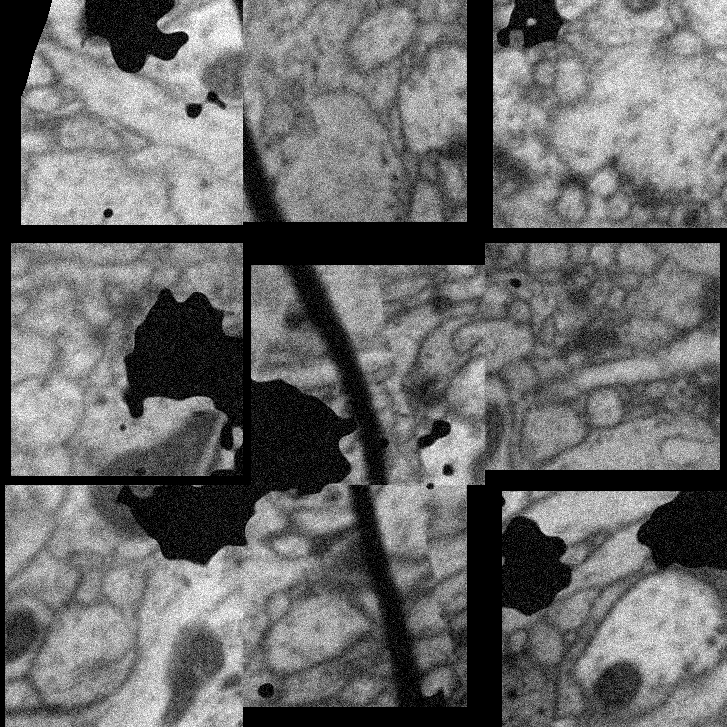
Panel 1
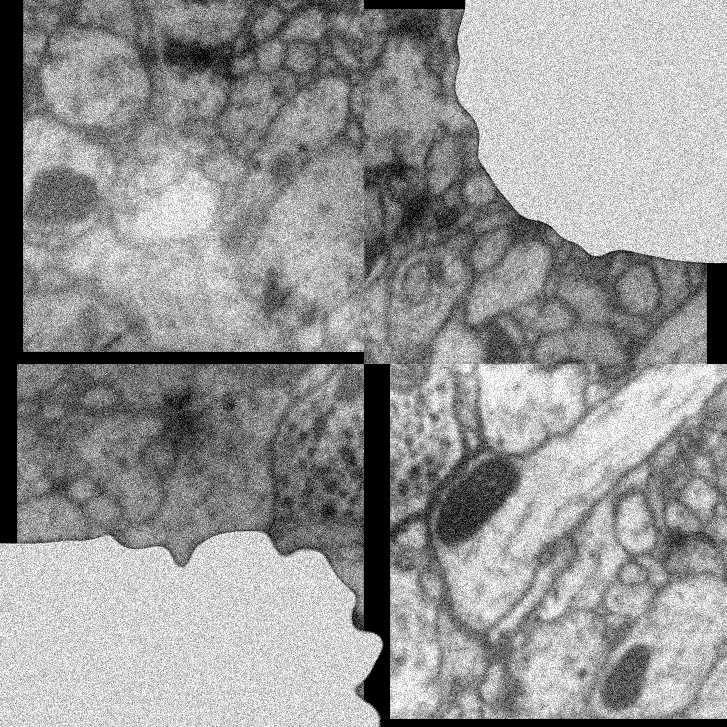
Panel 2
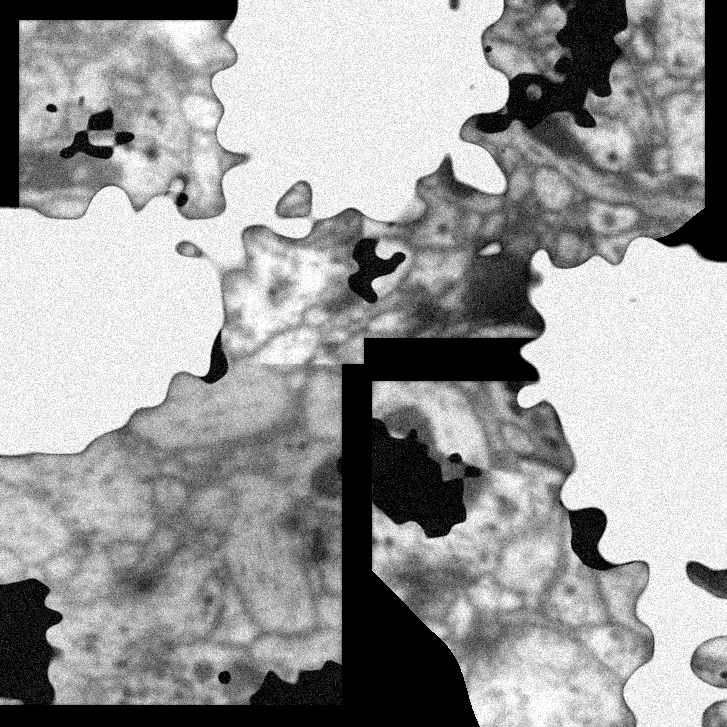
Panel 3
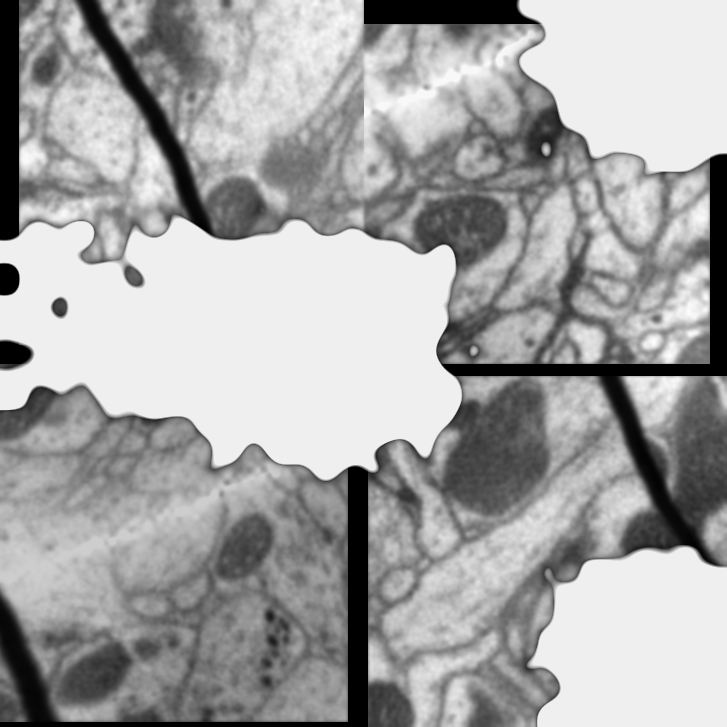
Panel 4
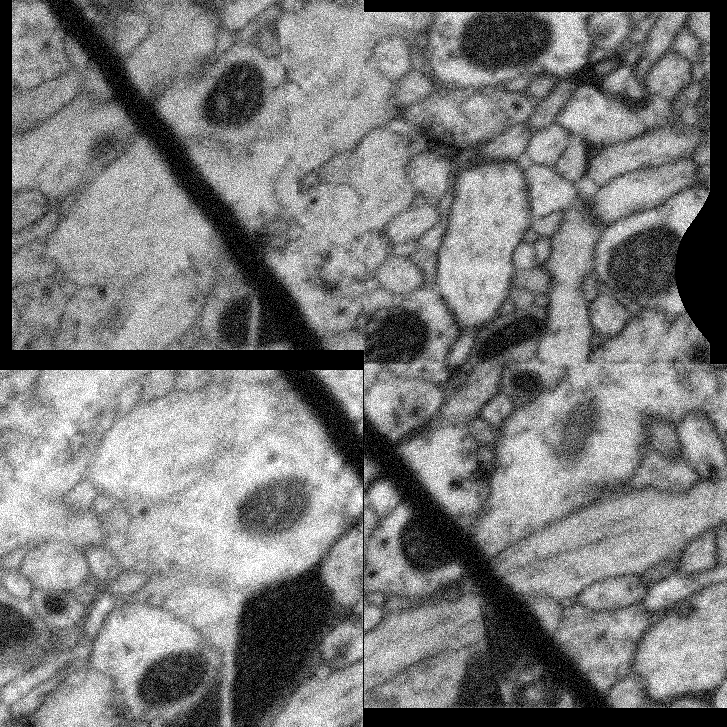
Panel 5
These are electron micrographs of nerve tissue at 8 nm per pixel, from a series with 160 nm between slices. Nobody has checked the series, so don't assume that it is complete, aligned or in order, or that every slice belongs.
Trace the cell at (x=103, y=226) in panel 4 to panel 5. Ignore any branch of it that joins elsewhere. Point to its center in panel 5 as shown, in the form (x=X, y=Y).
(x=392, y=59)

